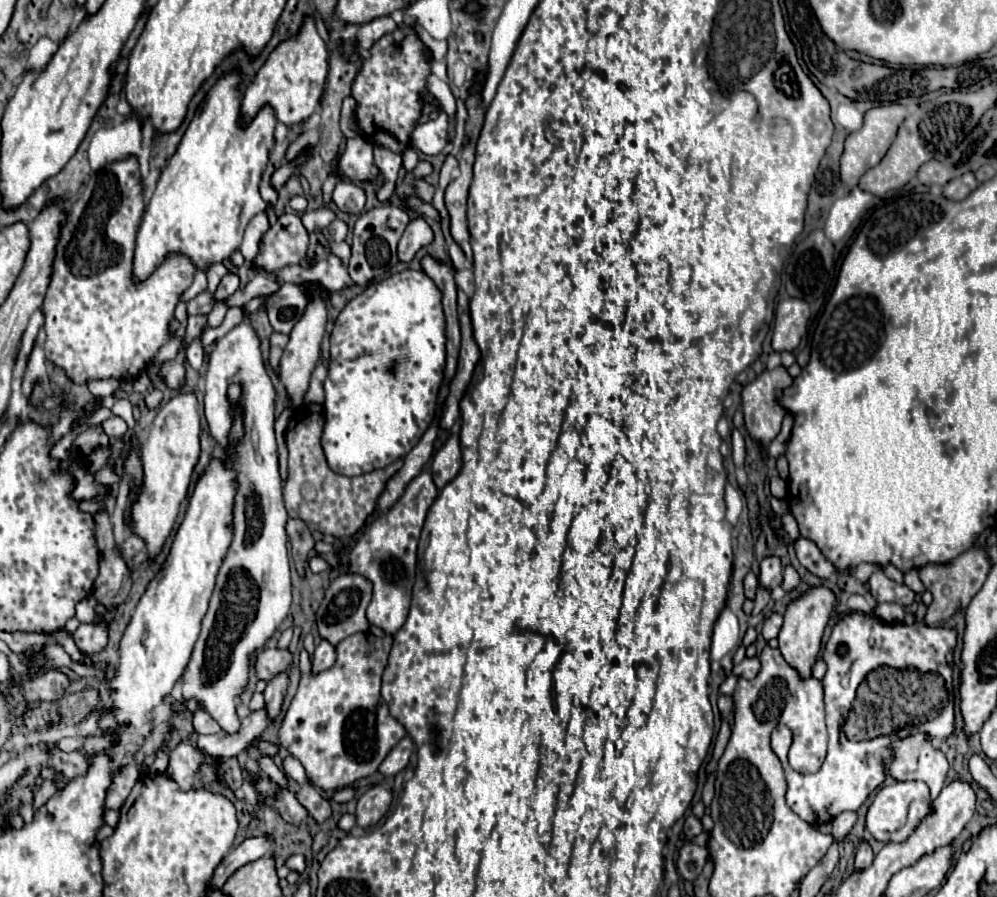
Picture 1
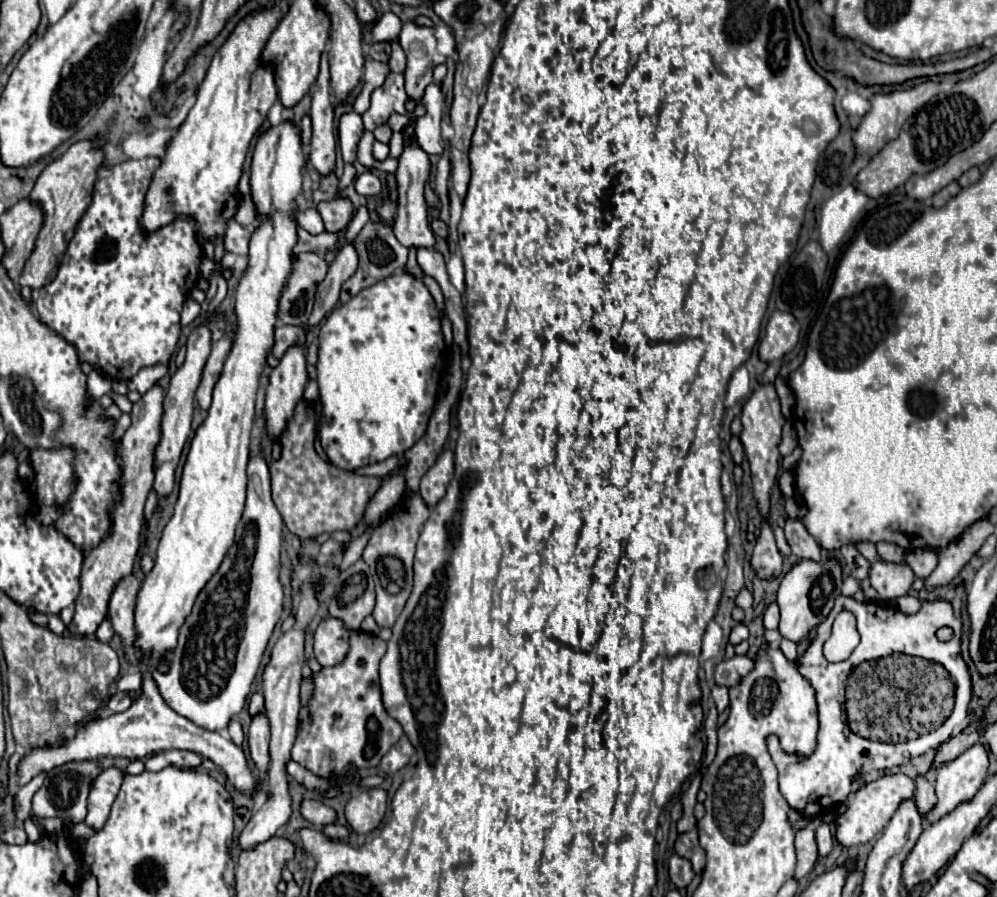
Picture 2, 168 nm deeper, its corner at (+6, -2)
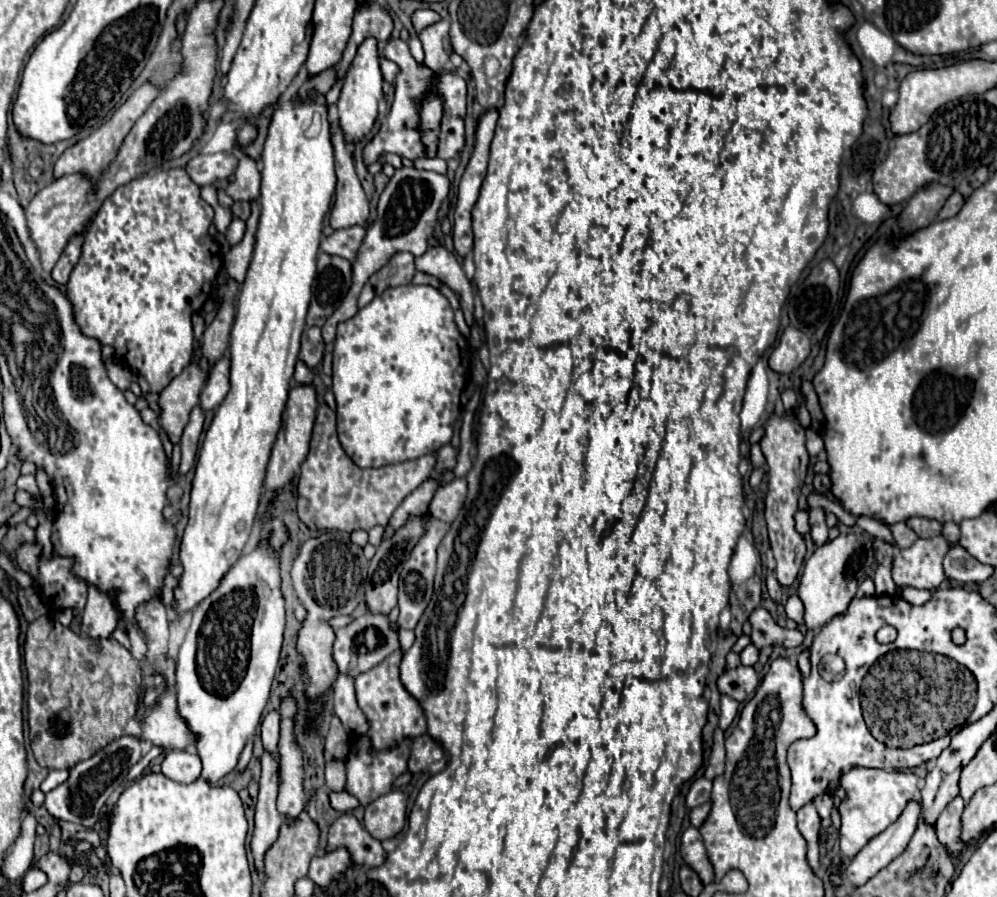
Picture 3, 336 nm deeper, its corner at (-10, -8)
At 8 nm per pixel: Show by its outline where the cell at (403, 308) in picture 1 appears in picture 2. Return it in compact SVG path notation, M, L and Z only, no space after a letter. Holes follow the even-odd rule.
M396 272L380 280L380 290L378 284L364 288L349 302L334 308L320 328L316 364L322 400L320 442L330 464L342 470L356 470L410 450L426 432L436 400L442 358L440 312L424 282L410 274Z

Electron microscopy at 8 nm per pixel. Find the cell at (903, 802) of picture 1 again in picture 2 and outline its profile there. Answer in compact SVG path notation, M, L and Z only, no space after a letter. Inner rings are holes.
M888 774L880 780L874 780L866 786L862 786L852 798L848 798L848 810L840 816L836 816L838 832L836 838L842 846L860 846L870 842L878 832L884 830L884 826L890 822L894 812L904 800L914 798L914 780L904 774Z

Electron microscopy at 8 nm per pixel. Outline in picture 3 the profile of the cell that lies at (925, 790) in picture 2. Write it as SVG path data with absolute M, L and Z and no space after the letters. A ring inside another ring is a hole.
M956 796L946 808L944 812L938 816L934 828L938 834L940 844L946 848L946 852L952 858L958 858L964 850L964 842L960 836L960 820L962 820L962 810L964 810L964 800L960 796Z

